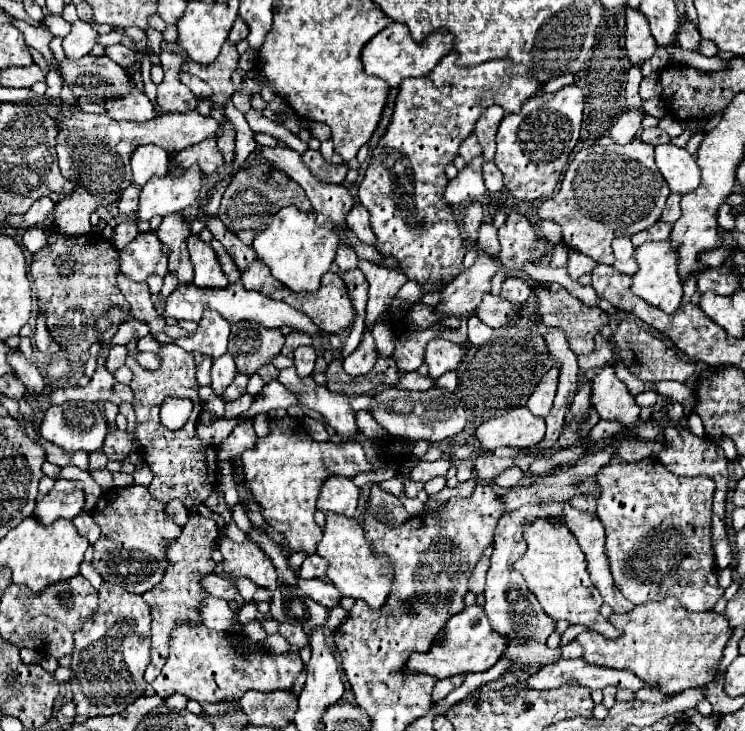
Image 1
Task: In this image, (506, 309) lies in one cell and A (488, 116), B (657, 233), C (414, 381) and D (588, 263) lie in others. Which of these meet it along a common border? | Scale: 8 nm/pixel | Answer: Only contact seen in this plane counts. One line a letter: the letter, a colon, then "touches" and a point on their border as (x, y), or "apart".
A: apart
B: apart
C: apart
D: apart

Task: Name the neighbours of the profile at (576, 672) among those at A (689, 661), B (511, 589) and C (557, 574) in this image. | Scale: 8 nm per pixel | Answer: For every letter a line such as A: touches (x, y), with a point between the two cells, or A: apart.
A: touches (616, 669)
B: touches (550, 663)
C: apart

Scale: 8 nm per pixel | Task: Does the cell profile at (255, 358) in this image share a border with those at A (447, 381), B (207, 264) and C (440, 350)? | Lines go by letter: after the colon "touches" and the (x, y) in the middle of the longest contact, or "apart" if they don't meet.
A: apart
B: apart
C: apart

